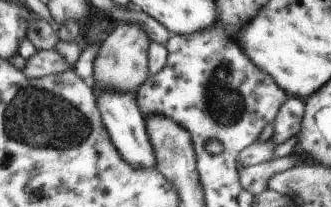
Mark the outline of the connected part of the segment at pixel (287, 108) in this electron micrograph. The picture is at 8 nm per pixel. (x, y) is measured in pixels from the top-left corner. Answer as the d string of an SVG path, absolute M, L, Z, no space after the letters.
M289 96L288 100L280 107L272 126L274 136L271 139L281 144L297 135L302 128L306 104L299 97Z

